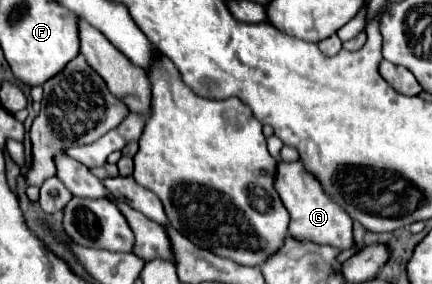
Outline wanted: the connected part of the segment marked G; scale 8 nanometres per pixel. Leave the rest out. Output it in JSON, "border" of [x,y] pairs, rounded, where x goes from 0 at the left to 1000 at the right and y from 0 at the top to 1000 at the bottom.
{"border":[[[644,563],[634,662],[657,732],[671,754],[671,789],[667,789],[671,831],[690,845],[722,845],[736,859],[764,859],[787,880],[806,880],[819,859],[815,768],[750,676],[745,648],[722,620],[722,606],[704,592],[704,577],[694,577],[694,563],[685,570]]]}

